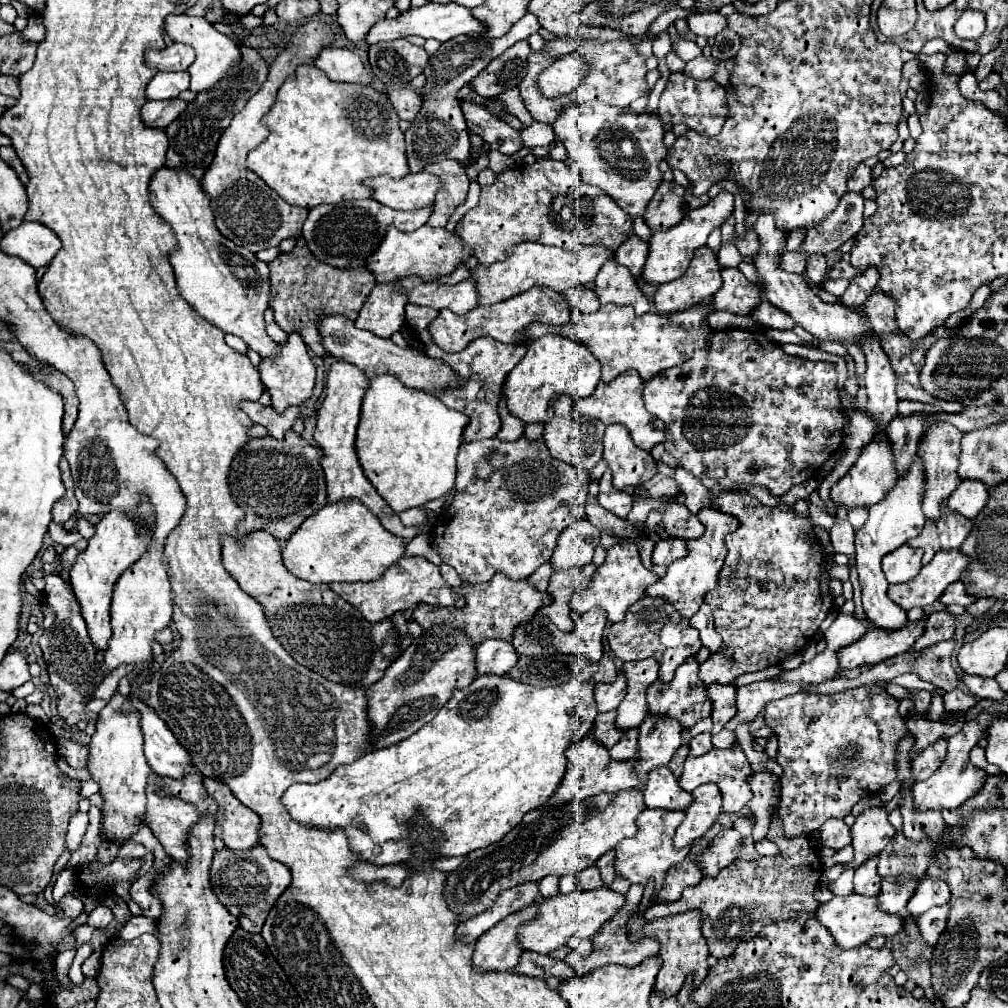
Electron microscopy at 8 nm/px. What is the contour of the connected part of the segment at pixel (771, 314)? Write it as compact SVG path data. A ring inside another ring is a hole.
M763 300L757 310L751 310L751 318L755 318L761 326L767 326L767 328L777 328L777 330L783 330L783 328L789 328L789 316L779 312L775 306L771 306L771 302Z

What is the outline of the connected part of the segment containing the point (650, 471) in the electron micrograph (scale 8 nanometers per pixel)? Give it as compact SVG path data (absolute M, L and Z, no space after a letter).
M607 426L603 438L603 460L613 474L611 482L615 490L637 486L657 472L651 454L635 448L623 426Z

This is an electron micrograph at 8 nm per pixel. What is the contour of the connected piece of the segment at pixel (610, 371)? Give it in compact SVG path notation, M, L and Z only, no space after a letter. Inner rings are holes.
M615 304L601 306L593 314L575 314L571 320L563 326L547 326L547 324L531 324L527 326L527 332L523 336L523 342L541 338L543 334L557 334L569 340L575 340L579 344L585 344L587 350L601 362L603 368L603 382L611 382L619 374L627 370L637 370L643 380L653 378L655 374L687 362L691 358L693 350L709 346L707 334L707 314L711 312L711 306L695 306L691 310L683 310L679 314L657 314L657 312L645 312L641 316L635 316L631 308L621 308Z

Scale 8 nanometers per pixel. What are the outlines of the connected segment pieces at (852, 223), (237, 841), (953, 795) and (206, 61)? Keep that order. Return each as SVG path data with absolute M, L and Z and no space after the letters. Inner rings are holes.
M845 192L837 210L831 212L821 224L817 224L815 228L811 228L805 236L805 242L801 244L799 250L795 252L789 252L785 250L783 258L779 258L779 266L783 266L783 270L787 272L793 272L793 274L803 274L805 272L805 260L811 256L811 254L831 254L835 252L843 242L847 242L849 238L857 236L857 232L861 230L863 226L863 198L861 194L855 194L855 192Z
M203 778L203 786L207 788L209 796L217 800L219 812L217 812L217 826L215 836L225 842L231 850L251 850L255 844L259 844L259 816L243 806L219 780Z
M965 724L963 730L955 736L951 736L949 742L949 750L947 750L947 758L945 762L939 766L939 770L927 778L925 782L917 782L913 788L913 798L915 798L915 806L919 810L941 810L941 808L959 808L963 802L967 802L969 798L973 798L981 788L983 782L987 778L987 772L983 768L977 768L971 764L969 760L969 750L979 742L979 738L985 736L985 730L979 724Z
M187 14L167 16L165 18L165 32L169 34L169 38L173 42L189 44L197 52L195 62L189 66L189 74L191 74L191 88L189 90L193 90L193 92L203 92L203 90L209 90L211 86L215 86L221 78L227 76L227 70L231 68L231 64L241 56L239 46L229 36L217 32L205 18L199 18L199 16L187 16Z

